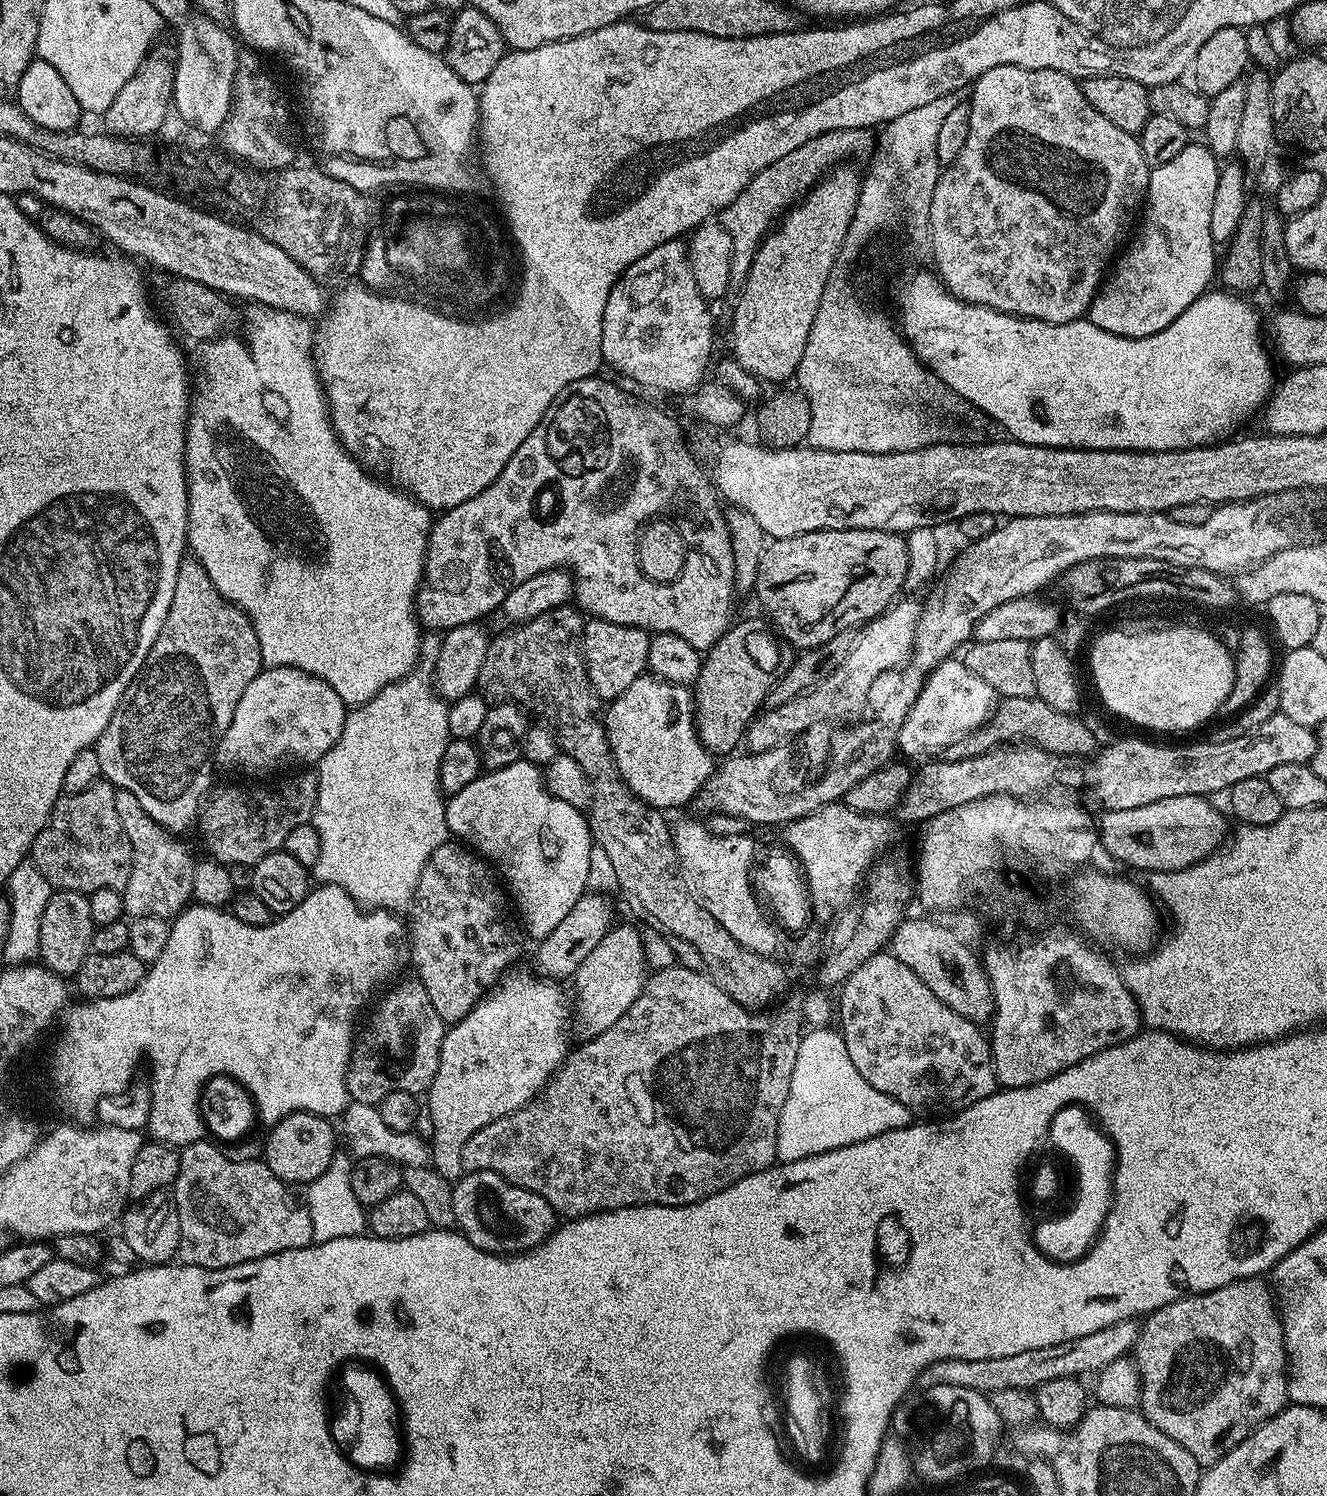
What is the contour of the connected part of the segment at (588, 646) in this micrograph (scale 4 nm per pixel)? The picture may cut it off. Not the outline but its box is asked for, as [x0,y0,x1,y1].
[584,619,650,702]

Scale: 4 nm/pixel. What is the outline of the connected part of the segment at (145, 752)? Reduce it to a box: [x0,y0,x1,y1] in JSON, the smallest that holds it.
[96,558,261,834]

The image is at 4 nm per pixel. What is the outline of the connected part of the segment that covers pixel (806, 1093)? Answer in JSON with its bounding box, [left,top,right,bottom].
[777,1027,910,1162]

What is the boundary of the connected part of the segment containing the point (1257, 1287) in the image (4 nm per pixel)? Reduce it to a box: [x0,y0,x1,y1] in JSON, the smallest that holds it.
[1134,1278,1290,1466]

